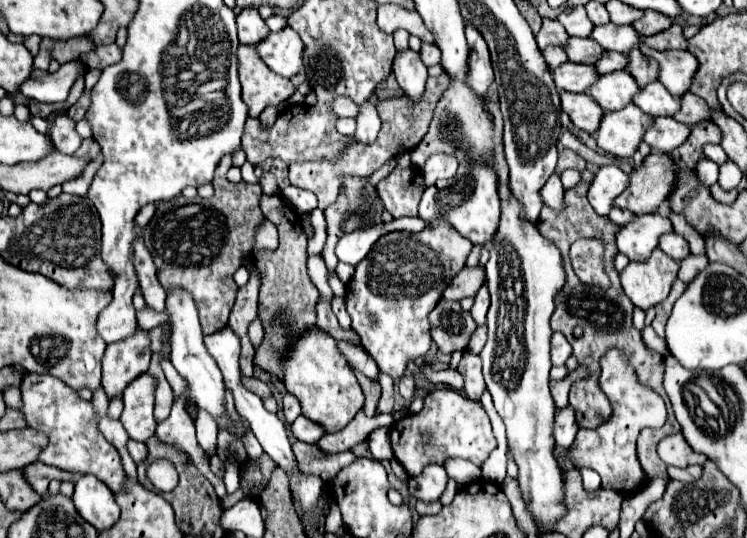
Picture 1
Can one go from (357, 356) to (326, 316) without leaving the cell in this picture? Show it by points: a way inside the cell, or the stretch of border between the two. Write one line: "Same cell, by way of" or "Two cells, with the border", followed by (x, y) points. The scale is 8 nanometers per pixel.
Two cells, with the border (337, 341), (345, 340), (351, 342), (352, 344), (360, 346)

